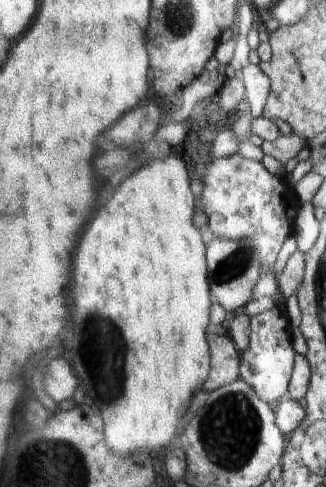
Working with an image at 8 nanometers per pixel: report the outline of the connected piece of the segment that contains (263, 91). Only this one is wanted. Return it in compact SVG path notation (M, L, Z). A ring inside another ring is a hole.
M249 64L240 74L245 80L248 101L254 119L264 116L270 97L272 96L272 79L259 64Z

